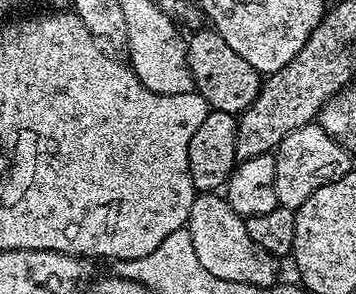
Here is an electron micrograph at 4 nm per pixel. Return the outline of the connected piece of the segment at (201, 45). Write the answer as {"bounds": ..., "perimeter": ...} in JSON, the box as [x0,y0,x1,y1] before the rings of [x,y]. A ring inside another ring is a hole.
{"bounds":[187,30,261,114],"perimeter":[[[214,30],[195,32],[187,40],[187,65],[195,83],[195,91],[207,99],[216,112],[238,114],[244,112],[257,98],[261,87],[261,73],[253,70],[241,54],[235,53]]]}

